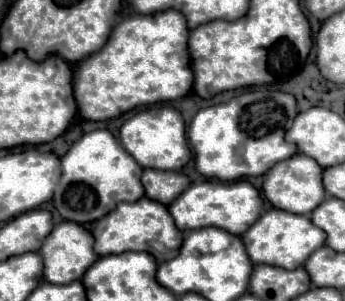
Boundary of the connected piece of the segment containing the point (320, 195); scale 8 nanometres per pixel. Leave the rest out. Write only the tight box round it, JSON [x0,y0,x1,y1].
[263,153,327,215]

